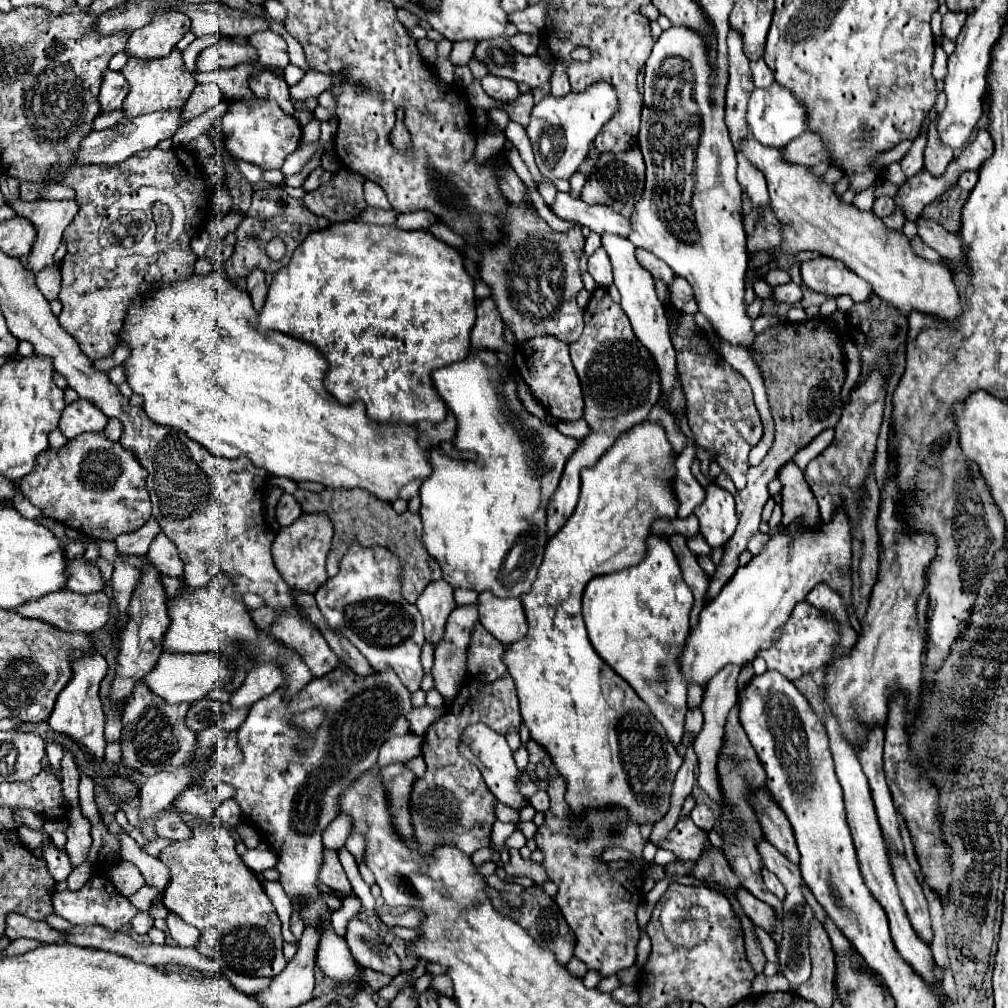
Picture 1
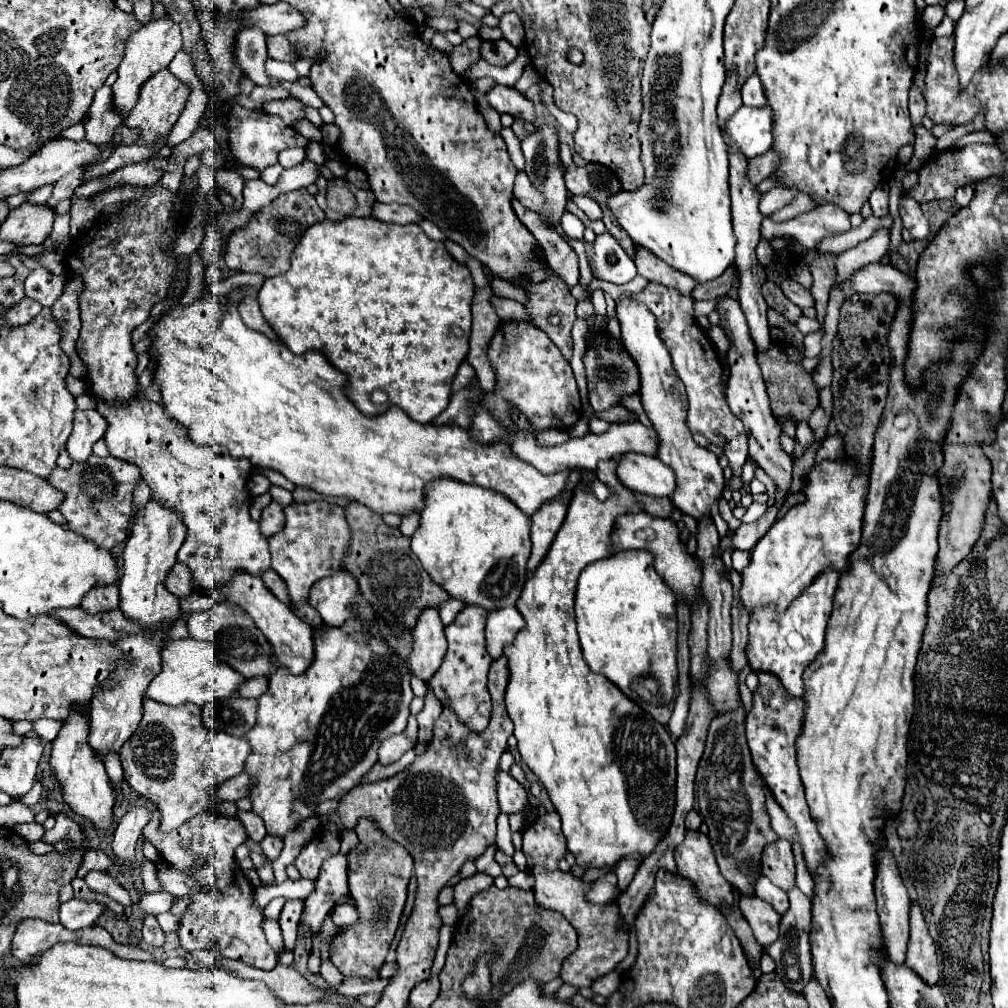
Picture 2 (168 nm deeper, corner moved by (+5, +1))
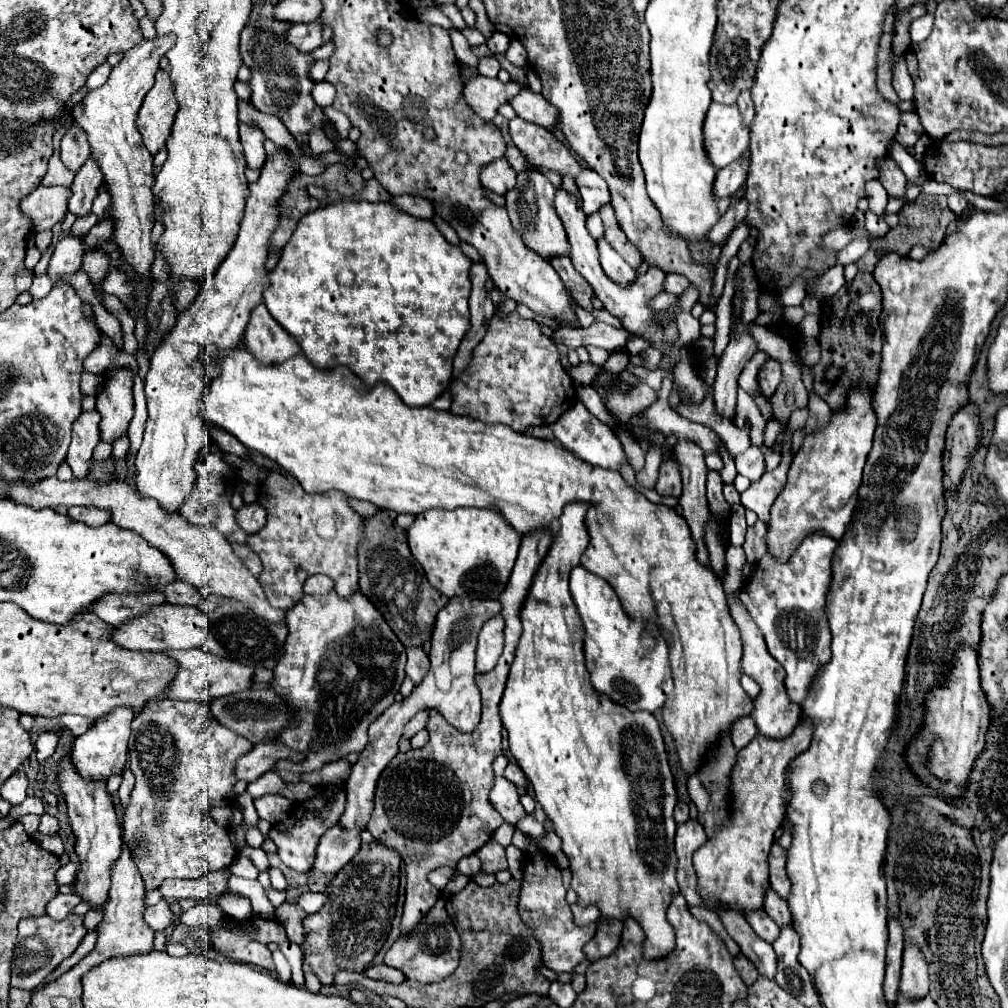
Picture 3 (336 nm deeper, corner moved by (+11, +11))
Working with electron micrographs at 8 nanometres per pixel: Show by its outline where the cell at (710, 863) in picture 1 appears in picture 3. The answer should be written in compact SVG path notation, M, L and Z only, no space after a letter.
M739 953L739 957L735 957L735 967L737 967L739 975L743 977L743 981L745 981L747 985L751 985L751 981L759 975L757 969L755 969L755 965L753 965L743 953Z

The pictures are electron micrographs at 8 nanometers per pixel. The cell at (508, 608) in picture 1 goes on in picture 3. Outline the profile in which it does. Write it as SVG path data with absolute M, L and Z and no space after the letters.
M501 615L485 621L477 645L477 673L487 673L497 665L497 659L503 651L503 627L505 619Z

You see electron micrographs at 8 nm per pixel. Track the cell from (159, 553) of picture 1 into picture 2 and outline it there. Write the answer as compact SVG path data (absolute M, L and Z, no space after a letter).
M177 561L175 567L171 569L171 575L165 581L165 587L179 599L189 597L193 593L193 575L191 575L189 567Z

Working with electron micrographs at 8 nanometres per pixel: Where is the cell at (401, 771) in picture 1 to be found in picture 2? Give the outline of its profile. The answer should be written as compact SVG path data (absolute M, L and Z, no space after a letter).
M363 819L355 831L361 843L347 853L347 859L349 895L359 913L359 921L341 927L341 931L333 935L329 943L329 959L345 977L377 979L405 907L407 883L413 873L413 859L403 845L383 839L383 833L367 819Z

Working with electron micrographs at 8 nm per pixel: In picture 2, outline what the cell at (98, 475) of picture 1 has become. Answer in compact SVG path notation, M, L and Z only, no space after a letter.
M91 455L87 463L73 463L71 469L57 467L51 473L51 479L47 481L65 493L65 501L63 507L59 507L59 511L67 519L67 527L99 543L99 547L103 549L113 549L117 543L127 539L127 531L133 517L131 511L133 489L139 479L141 473L135 465L119 461L115 457L101 459L97 455Z

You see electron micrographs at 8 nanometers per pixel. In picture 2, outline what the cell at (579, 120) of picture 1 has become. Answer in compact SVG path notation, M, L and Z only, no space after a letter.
M545 125L537 133L525 137L521 141L521 151L523 151L523 157L525 157L525 173L527 173L529 181L545 197L545 209L537 211L539 221L545 227L553 229L561 221L561 215L563 215L565 203L567 203L567 187L563 183L563 171L561 171L561 161L559 161L559 141L557 141L555 129Z

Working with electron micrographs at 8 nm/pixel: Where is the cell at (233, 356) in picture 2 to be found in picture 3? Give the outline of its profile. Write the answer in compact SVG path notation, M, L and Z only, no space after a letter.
M233 347L229 349L229 353L225 357L217 359L219 363L219 375L215 379L211 379L209 387L207 387L207 395L205 395L205 421L225 429L227 433L231 433L233 437L237 437L245 447L269 457L271 461L279 463L285 471L289 471L301 485L305 491L309 493L325 493L331 489L343 491L349 497L361 499L361 501L369 501L373 503L377 509L383 511L395 511L395 513L411 513L411 515L419 515L427 509L433 507L443 507L443 509L457 509L457 507L499 507L501 513L507 517L507 521L513 525L515 531L519 531L519 535L529 533L531 529L551 529L553 533L557 533L559 527L559 515L563 511L563 507L571 501L587 501L591 503L589 511L587 511L587 529L591 535L591 544L582 555L580 565L587 567L591 573L603 577L605 581L611 583L611 587L617 591L623 609L633 617L633 619L645 619L645 621L655 621L657 625L663 627L663 637L669 645L669 661L671 661L671 673L673 673L673 681L675 681L675 697L669 697L663 705L663 721L671 733L671 737L675 739L675 747L679 751L679 759L681 759L681 769L685 773L691 773L691 769L697 765L701 753L705 753L705 749L717 739L721 737L721 733L729 733L731 731L731 723L743 715L749 715L753 709L751 697L743 691L739 677L741 677L741 635L739 629L729 613L729 605L727 605L727 597L723 593L723 585L717 579L717 575L713 571L709 571L707 567L703 567L697 557L695 557L695 543L691 539L691 531L687 521L677 515L677 511L673 507L667 505L657 505L651 503L643 493L631 489L623 477L617 471L609 471L609 469L601 469L595 465L585 463L583 459L575 457L573 453L569 453L565 447L557 445L555 441L541 441L535 437L525 437L513 429L509 429L507 425L485 425L481 421L469 419L469 417L461 417L461 415L453 415L451 411L437 411L431 407L409 407L401 401L401 397L397 397L397 393L393 389L389 389L389 385L375 385L371 389L367 389L363 385L363 381L353 375L347 367L337 367L337 369L319 369L313 363L309 363L309 359L299 353L283 363L277 365L265 365L261 361L257 361L257 357L247 349L247 347Z

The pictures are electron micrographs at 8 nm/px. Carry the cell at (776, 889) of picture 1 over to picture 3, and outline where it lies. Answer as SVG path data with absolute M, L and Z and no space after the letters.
M771 887L765 889L765 905L763 905L763 909L769 913L769 917L779 927L783 927L783 925L787 925L791 921L791 913L789 913L787 901L781 899L781 897L777 897L777 893L773 893Z

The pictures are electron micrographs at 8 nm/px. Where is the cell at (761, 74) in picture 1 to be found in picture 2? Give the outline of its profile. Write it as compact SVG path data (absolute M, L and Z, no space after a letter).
M751 75L743 89L741 89L741 97L743 97L743 105L749 105L749 107L765 107L765 95L763 95L763 87L761 87L761 81L757 75Z

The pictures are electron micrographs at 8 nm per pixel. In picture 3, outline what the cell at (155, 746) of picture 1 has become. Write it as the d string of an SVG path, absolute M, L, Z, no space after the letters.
M153 699L133 719L129 737L129 769L135 775L135 789L131 793L131 803L125 809L123 839L133 853L147 891L159 889L161 881L167 877L197 879L213 869L225 869L231 865L237 851L229 843L229 831L215 827L211 821L207 823L207 811L215 805L235 803L235 761L251 749L253 743L223 727L213 717L207 703Z

